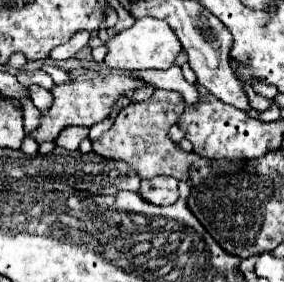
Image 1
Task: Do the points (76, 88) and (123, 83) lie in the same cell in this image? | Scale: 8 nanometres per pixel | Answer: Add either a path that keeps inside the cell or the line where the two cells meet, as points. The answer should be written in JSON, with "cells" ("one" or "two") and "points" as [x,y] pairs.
{"cells":"one","points":[[81,89]]}

